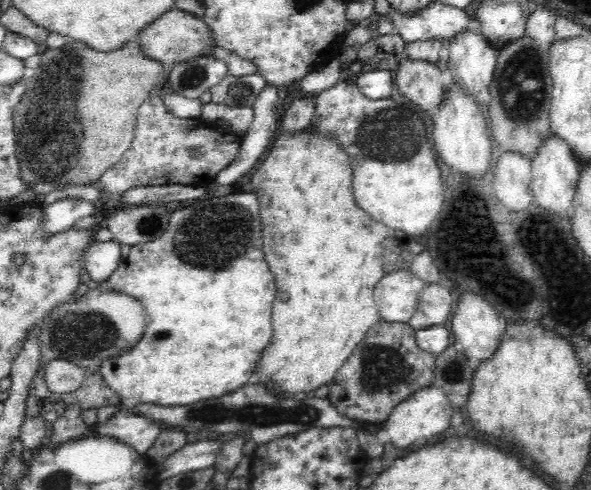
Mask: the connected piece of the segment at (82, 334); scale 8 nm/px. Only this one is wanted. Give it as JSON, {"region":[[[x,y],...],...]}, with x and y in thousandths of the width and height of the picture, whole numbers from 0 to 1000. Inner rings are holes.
{"region":[[[171,586],[134,610],[115,610],[110,620],[96,620],[71,655],[66,667],[66,708],[69,718],[68,751],[51,790],[51,806],[81,818],[107,818],[113,827],[132,827],[137,835],[166,835],[176,829],[200,829],[205,814],[183,788],[171,759],[169,741],[191,724],[203,727],[239,692],[249,659],[249,639],[242,622],[225,604]],[[86,733],[108,733],[142,753],[144,773],[127,802],[96,806],[88,802],[74,776],[73,749]]]}

